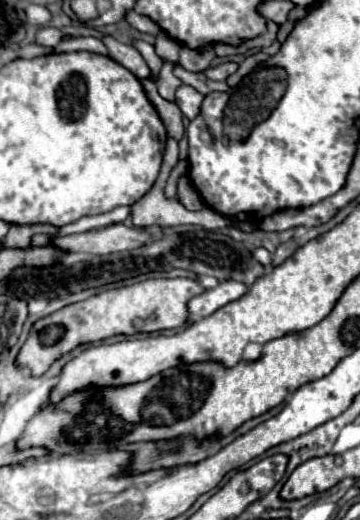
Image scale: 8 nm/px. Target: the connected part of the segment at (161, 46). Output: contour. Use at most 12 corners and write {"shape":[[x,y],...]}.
{"shape":[[160,33],[154,47],[164,61],[178,61],[180,45]]}

